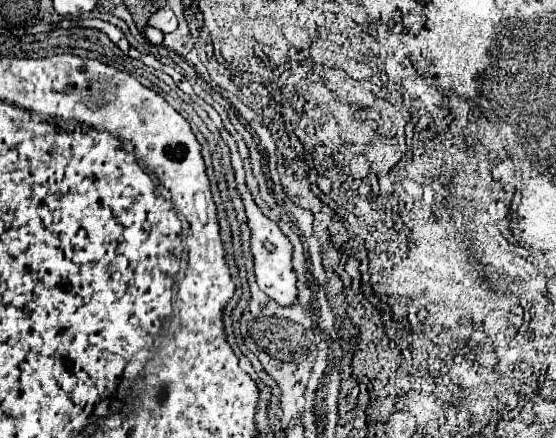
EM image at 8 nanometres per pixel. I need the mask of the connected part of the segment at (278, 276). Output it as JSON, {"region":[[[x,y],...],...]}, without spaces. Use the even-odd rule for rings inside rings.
{"region":[[[148,54],[148,56],[142,56],[142,62],[148,64],[148,66],[158,66],[158,70],[170,74],[172,80],[178,84],[178,88],[180,88],[182,92],[186,92],[186,94],[188,94],[196,104],[200,104],[200,106],[208,112],[208,116],[214,120],[214,124],[216,124],[216,128],[220,130],[224,142],[230,146],[230,152],[232,152],[232,166],[234,166],[234,170],[236,170],[238,192],[240,192],[240,196],[242,196],[242,200],[244,200],[244,204],[246,204],[246,216],[248,216],[248,224],[250,224],[250,230],[252,230],[250,250],[252,250],[252,254],[254,254],[256,282],[258,282],[260,290],[262,290],[264,294],[268,294],[276,304],[284,306],[284,308],[286,308],[286,306],[294,306],[294,302],[296,302],[296,298],[298,298],[298,286],[296,286],[298,278],[296,278],[296,272],[294,272],[294,266],[292,266],[292,252],[294,252],[294,246],[292,246],[292,242],[288,240],[288,236],[284,236],[284,232],[278,228],[278,224],[274,224],[268,216],[264,216],[262,210],[256,206],[256,202],[254,202],[254,198],[252,198],[252,192],[250,192],[248,186],[246,186],[246,178],[244,178],[244,158],[238,154],[236,142],[234,142],[232,134],[224,128],[224,124],[222,124],[222,120],[220,120],[220,114],[218,114],[210,104],[206,104],[204,100],[200,100],[200,98],[194,94],[194,90],[192,90],[192,86],[188,84],[188,80],[186,80],[180,72],[176,72],[174,68],[160,64],[160,62],[158,62],[154,56],[150,56],[150,54]]]}

